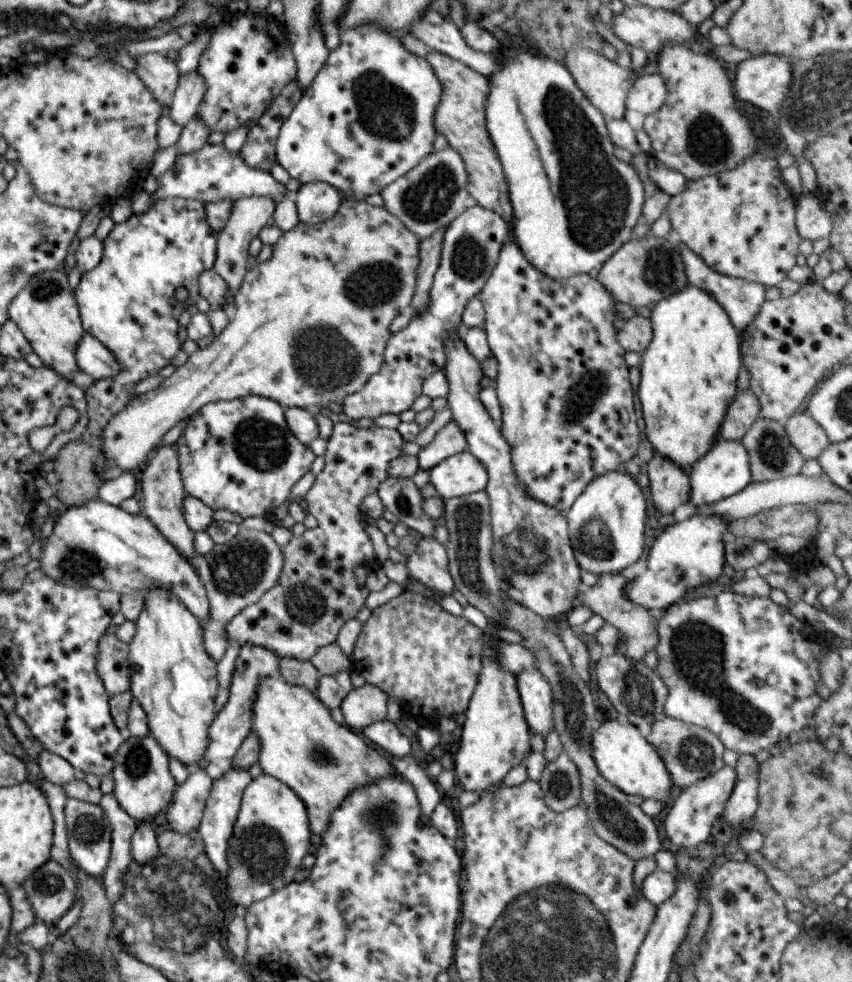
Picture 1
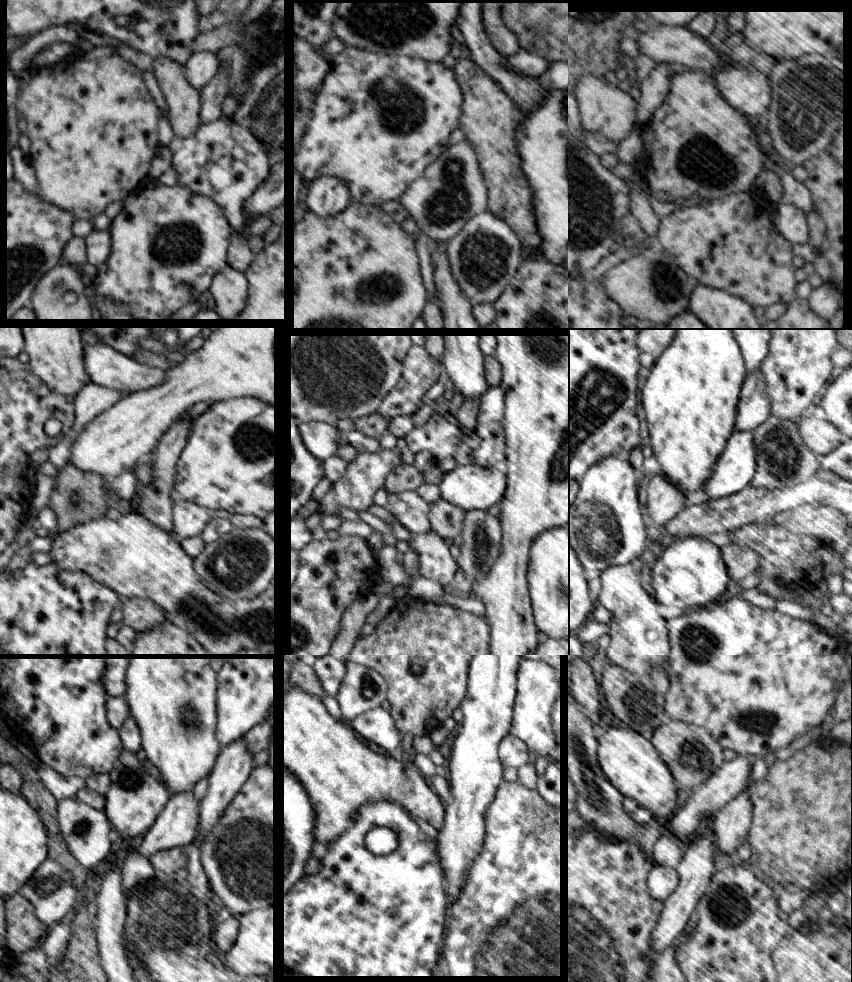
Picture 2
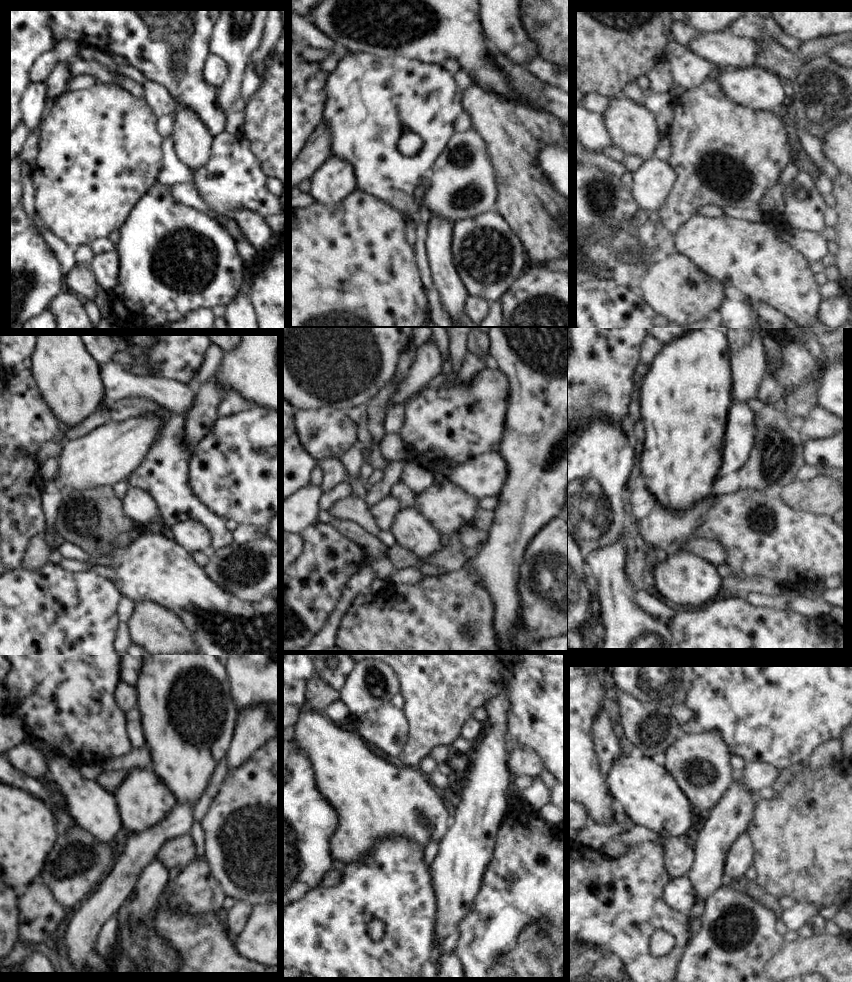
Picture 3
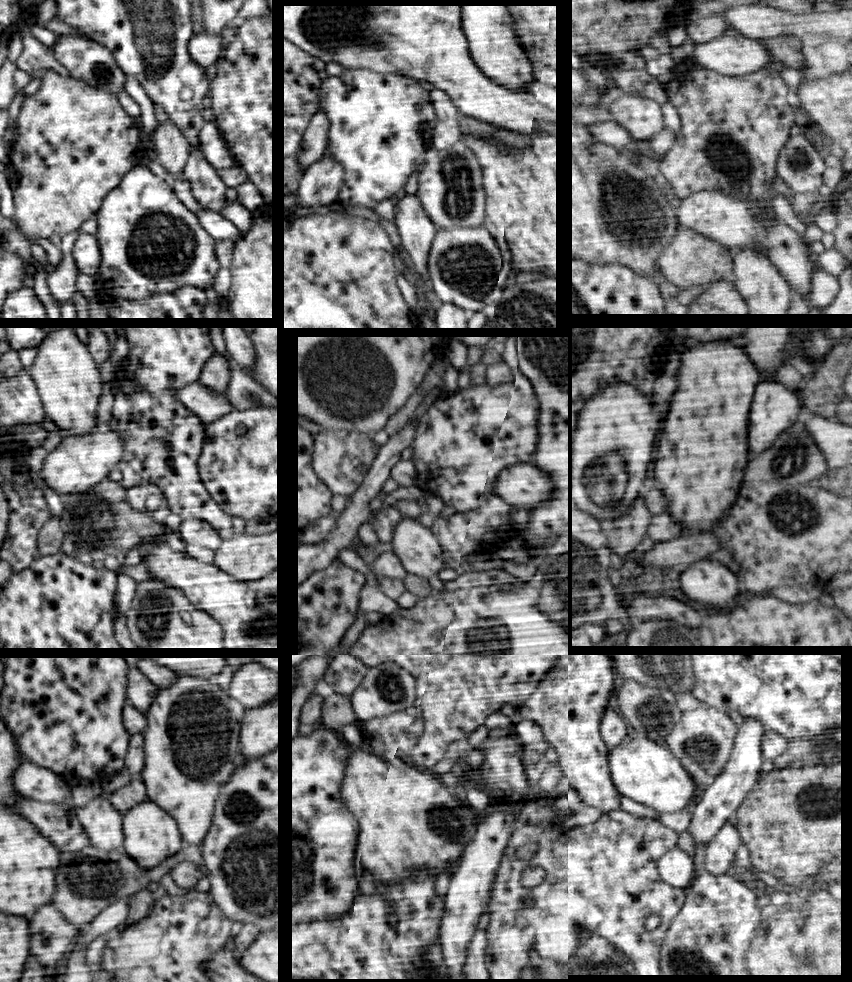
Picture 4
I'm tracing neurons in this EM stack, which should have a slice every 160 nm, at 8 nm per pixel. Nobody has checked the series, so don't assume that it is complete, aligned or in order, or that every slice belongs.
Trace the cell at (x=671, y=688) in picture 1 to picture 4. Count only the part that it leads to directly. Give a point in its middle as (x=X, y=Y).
(x=798, y=671)

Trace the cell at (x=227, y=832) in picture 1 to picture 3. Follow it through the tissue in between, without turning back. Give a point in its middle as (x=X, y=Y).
(x=255, y=727)

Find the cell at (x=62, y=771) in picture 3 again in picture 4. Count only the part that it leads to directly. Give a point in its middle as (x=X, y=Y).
(x=102, y=822)

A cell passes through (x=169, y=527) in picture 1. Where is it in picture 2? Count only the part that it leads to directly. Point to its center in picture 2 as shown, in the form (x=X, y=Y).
(x=157, y=506)

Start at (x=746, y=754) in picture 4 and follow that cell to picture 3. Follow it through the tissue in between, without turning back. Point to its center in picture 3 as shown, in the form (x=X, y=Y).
(x=732, y=818)

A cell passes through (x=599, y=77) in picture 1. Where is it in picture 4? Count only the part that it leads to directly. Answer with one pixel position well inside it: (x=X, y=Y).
(x=643, y=119)

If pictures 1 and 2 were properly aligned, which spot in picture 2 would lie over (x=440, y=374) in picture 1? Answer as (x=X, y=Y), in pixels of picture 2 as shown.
(x=447, y=382)

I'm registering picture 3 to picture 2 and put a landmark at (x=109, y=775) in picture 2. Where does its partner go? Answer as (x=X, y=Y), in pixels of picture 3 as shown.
(x=113, y=760)

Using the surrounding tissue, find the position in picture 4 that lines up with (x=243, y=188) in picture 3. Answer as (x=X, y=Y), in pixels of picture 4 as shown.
(x=218, y=175)

